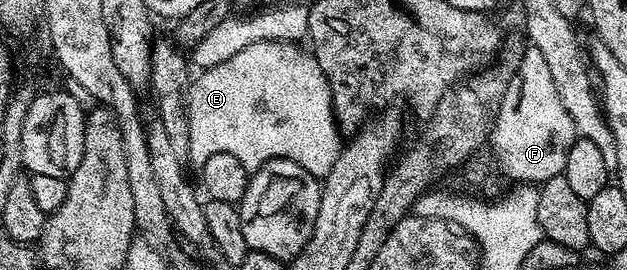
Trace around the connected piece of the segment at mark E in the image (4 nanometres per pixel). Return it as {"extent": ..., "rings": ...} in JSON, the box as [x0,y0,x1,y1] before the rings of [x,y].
{"extent":[186,41,342,178],"rings":[[[282,41],[256,42],[234,58],[201,71],[200,77],[189,83],[190,142],[186,157],[189,165],[202,166],[214,158],[214,154],[234,154],[234,158],[249,170],[261,168],[268,160],[289,160],[298,162],[302,170],[317,178],[330,174],[342,147],[342,133],[336,126],[326,74],[322,74],[322,66],[318,66],[311,51],[304,49],[303,52],[302,48]]]}

